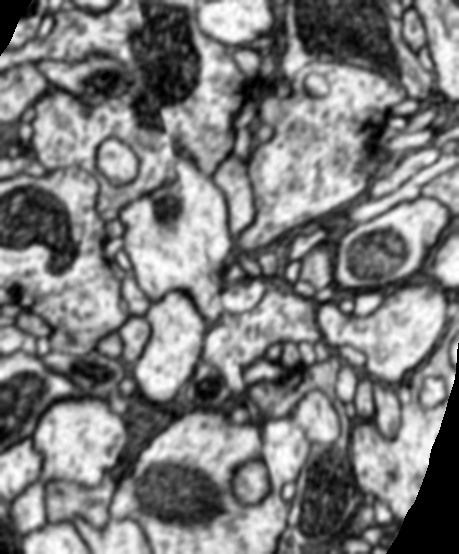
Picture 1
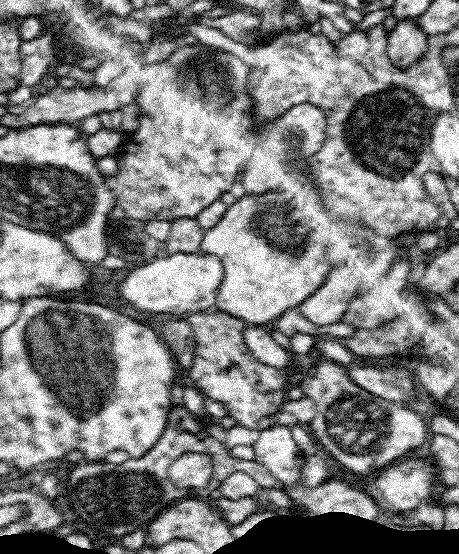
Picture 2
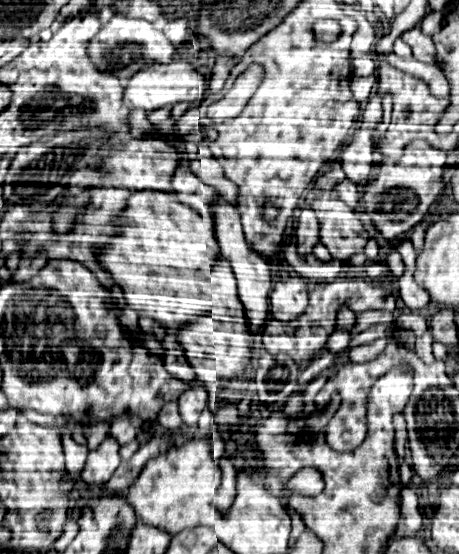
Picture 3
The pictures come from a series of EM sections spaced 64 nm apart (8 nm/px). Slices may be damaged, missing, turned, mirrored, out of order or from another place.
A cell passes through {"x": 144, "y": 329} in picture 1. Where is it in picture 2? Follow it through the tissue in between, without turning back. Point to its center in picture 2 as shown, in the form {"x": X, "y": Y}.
{"x": 185, "y": 236}

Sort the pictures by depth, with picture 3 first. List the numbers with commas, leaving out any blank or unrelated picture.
3, 1, 2

